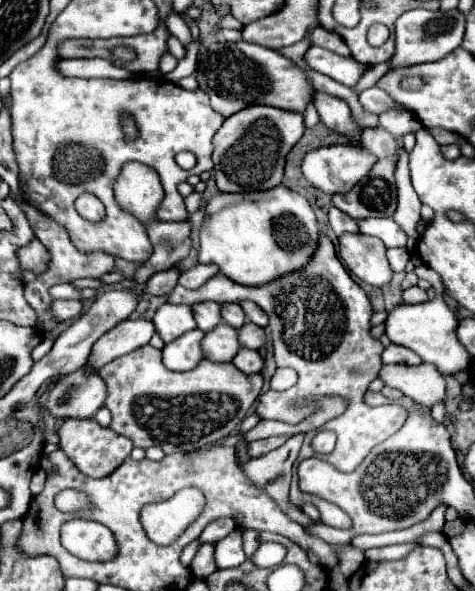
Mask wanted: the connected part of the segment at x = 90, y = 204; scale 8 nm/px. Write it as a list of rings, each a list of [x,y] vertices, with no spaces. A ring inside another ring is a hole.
[[[89,193],[81,195],[75,201],[75,207],[77,207],[77,213],[91,223],[99,223],[99,221],[105,219],[105,207],[95,195],[89,195]]]

